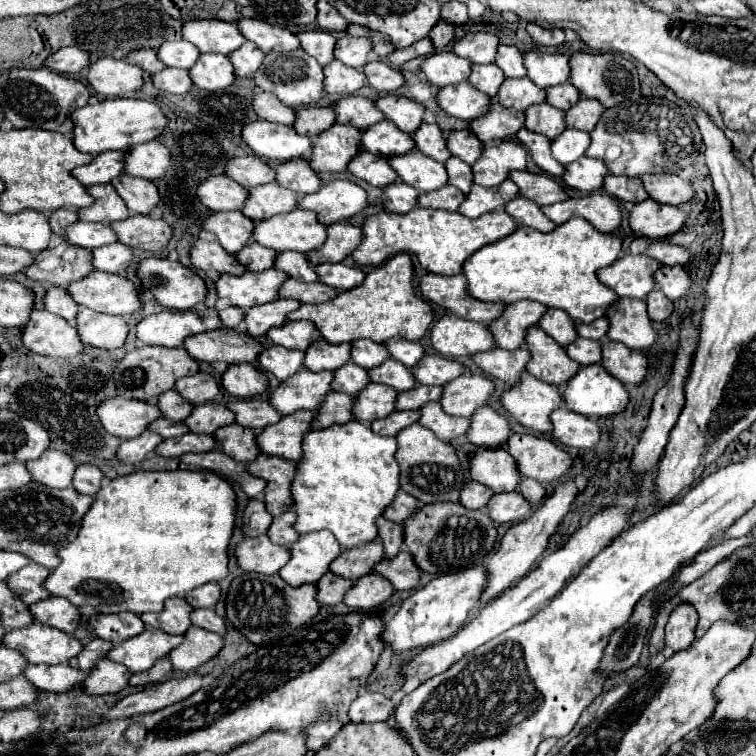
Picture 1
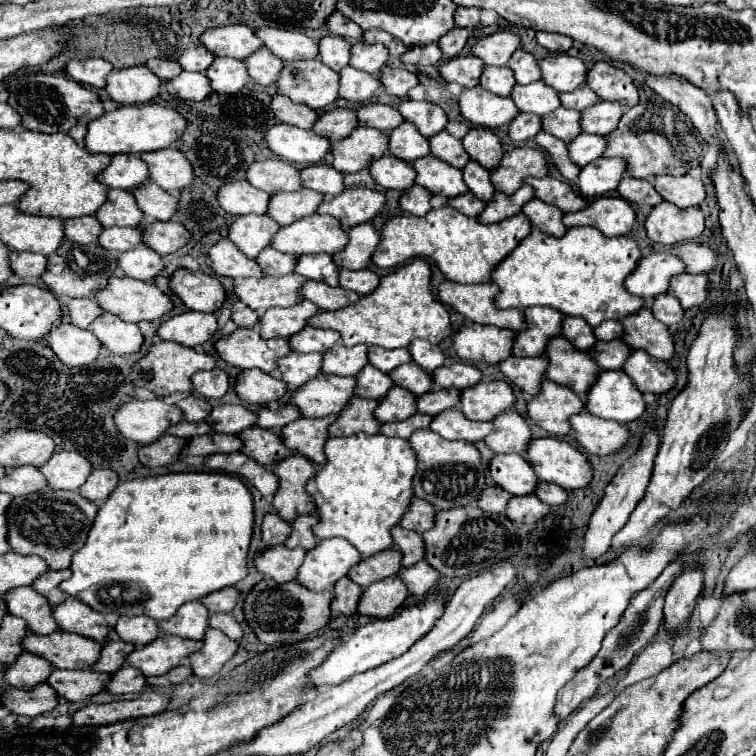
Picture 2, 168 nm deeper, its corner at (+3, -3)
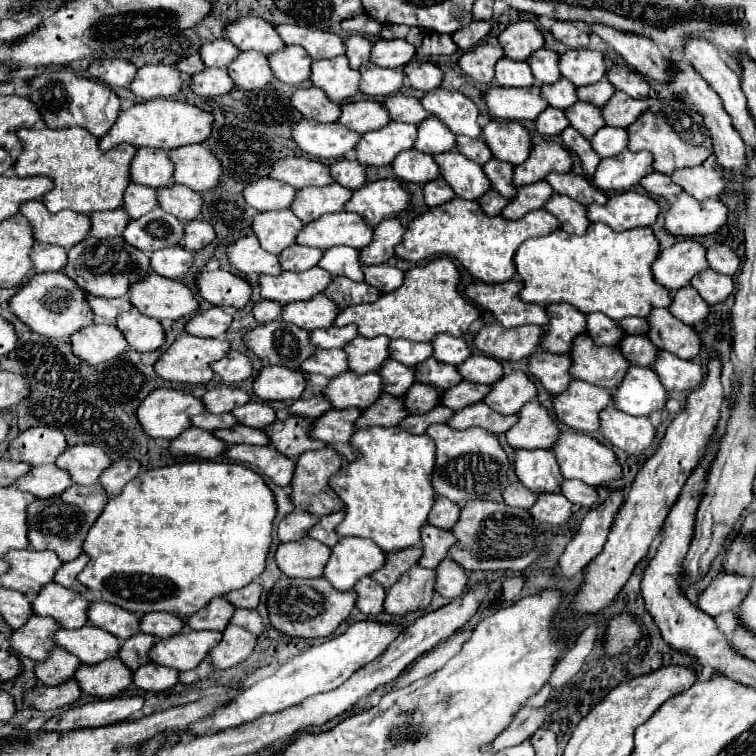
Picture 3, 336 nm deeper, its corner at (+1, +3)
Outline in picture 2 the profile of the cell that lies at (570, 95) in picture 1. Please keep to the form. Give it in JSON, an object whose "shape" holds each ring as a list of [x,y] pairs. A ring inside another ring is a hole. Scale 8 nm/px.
{"shape":[[[582,86],[580,90],[574,90],[574,92],[568,92],[568,94],[560,94],[560,100],[562,100],[562,106],[564,108],[572,108],[572,110],[586,110],[590,106],[594,106],[600,98],[596,96],[594,90],[590,90],[588,86]]]}

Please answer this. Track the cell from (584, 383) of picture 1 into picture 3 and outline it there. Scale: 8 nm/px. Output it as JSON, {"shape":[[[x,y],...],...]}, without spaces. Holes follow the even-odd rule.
{"shape":[[[630,366],[624,380],[612,394],[614,408],[632,414],[648,416],[654,410],[662,410],[668,400],[666,388],[662,388],[658,376],[650,368]]]}

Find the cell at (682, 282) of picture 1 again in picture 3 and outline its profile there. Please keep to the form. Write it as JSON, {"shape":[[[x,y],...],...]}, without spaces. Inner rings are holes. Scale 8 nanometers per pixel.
{"shape":[[[702,270],[694,280],[690,280],[690,286],[698,290],[698,294],[708,302],[708,304],[718,304],[728,298],[728,294],[734,290],[734,282],[730,276],[714,272],[714,270]]]}

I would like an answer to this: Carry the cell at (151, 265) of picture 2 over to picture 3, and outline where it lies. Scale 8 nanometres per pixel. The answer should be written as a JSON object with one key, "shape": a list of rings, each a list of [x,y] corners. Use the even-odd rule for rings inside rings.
{"shape":[[[178,246],[162,248],[150,254],[150,270],[170,280],[180,280],[188,272],[192,258],[194,254],[190,250],[184,250]]]}

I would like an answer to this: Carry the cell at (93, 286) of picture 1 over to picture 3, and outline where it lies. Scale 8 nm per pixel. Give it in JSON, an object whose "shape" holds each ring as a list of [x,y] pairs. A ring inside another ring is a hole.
{"shape":[[[148,274],[142,280],[130,284],[126,298],[140,314],[160,322],[186,318],[198,308],[198,302],[194,300],[188,286],[158,274]]]}

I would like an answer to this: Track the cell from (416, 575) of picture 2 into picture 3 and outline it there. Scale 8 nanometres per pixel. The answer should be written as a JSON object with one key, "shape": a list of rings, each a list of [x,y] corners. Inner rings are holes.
{"shape":[[[446,558],[446,560],[442,560],[442,564],[438,564],[436,584],[434,584],[436,594],[452,600],[452,598],[458,598],[460,594],[464,594],[466,586],[468,586],[468,574],[454,560]]]}

